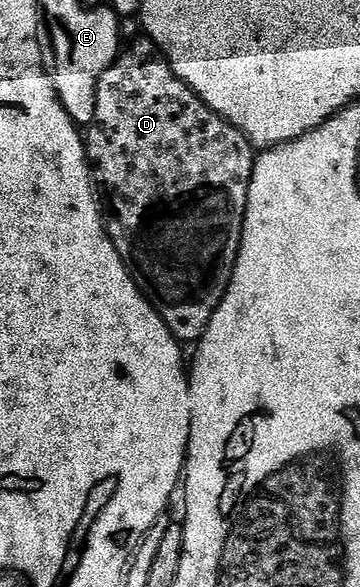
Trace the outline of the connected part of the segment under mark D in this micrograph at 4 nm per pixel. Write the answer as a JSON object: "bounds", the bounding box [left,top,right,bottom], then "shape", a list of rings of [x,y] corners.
{"bounds":[84,39,255,343],"shape":[[[140,39],[129,50],[127,48],[117,60],[105,70],[98,81],[97,98],[91,103],[93,122],[89,125],[89,134],[85,137],[84,156],[91,162],[91,172],[99,204],[103,210],[105,230],[109,232],[115,251],[123,259],[127,271],[141,288],[141,293],[155,307],[155,311],[167,323],[174,337],[182,343],[196,343],[201,340],[203,331],[207,331],[207,323],[211,323],[211,315],[223,303],[223,295],[227,295],[227,287],[233,281],[233,272],[237,266],[237,256],[241,250],[241,232],[245,226],[245,212],[249,198],[249,181],[253,178],[255,146],[246,139],[227,119],[220,117],[179,75],[175,75],[173,66],[166,61],[154,41]]]}

